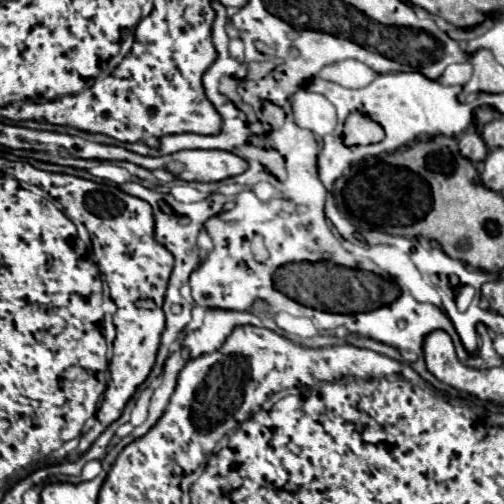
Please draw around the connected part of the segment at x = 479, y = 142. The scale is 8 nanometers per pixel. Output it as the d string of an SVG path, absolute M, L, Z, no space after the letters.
M469 128L467 132L463 132L463 136L459 140L459 150L465 158L469 158L473 162L485 160L485 156L487 156L487 146L475 128Z

